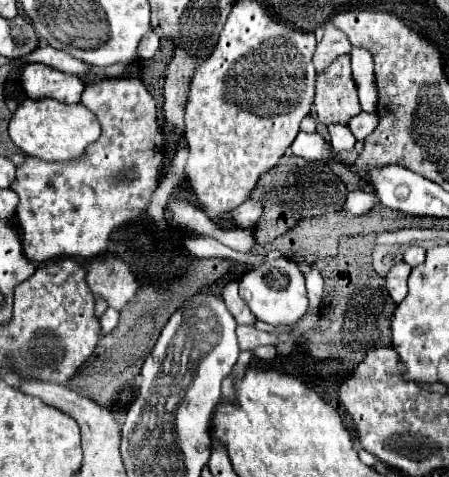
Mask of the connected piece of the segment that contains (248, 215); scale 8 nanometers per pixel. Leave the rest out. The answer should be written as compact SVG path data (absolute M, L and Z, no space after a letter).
M244 201L240 207L236 207L232 211L232 219L236 227L244 227L244 229L252 229L256 225L256 221L262 215L262 205L258 201Z

